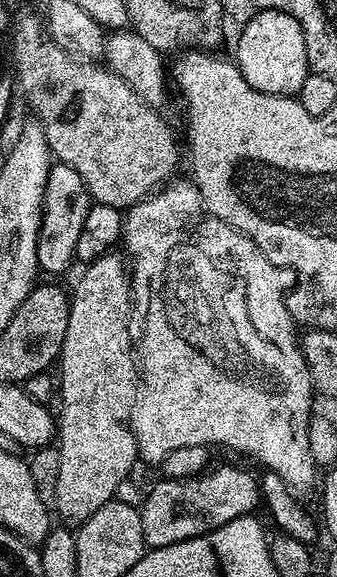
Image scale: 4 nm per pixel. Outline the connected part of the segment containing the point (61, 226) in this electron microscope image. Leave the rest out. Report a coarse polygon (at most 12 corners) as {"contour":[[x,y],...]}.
{"contour":[[52,164],[39,268],[63,273],[93,204],[71,166]]}

